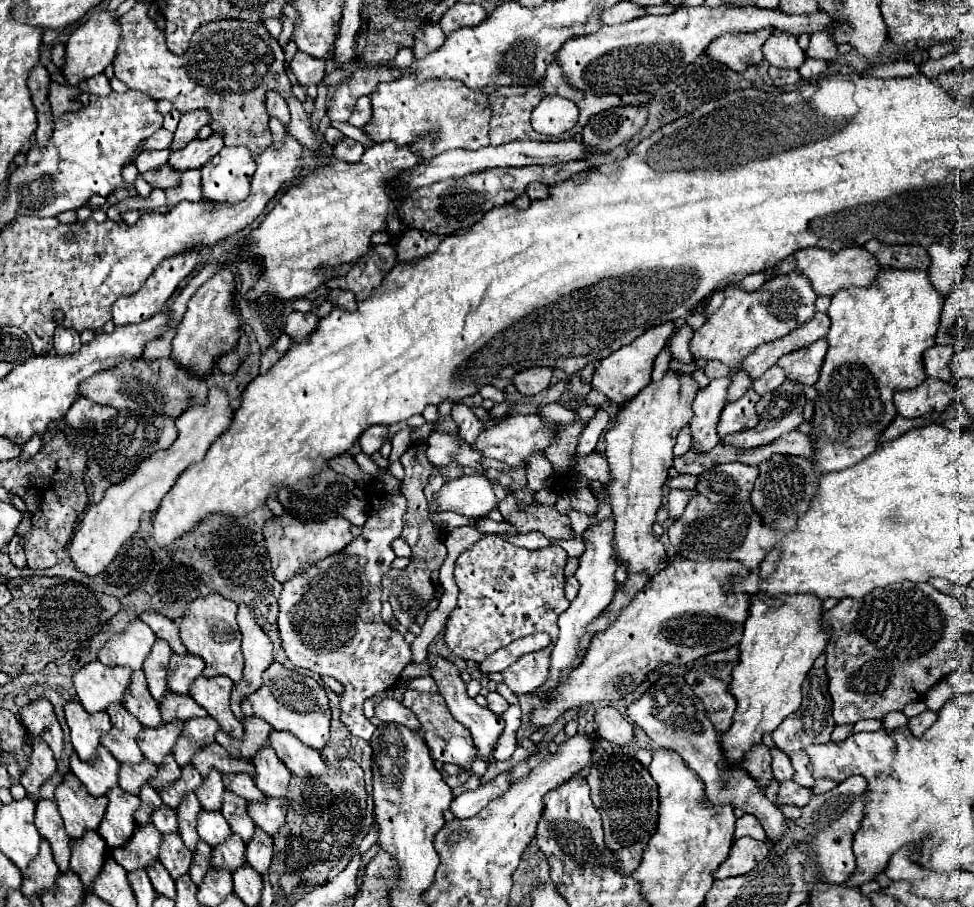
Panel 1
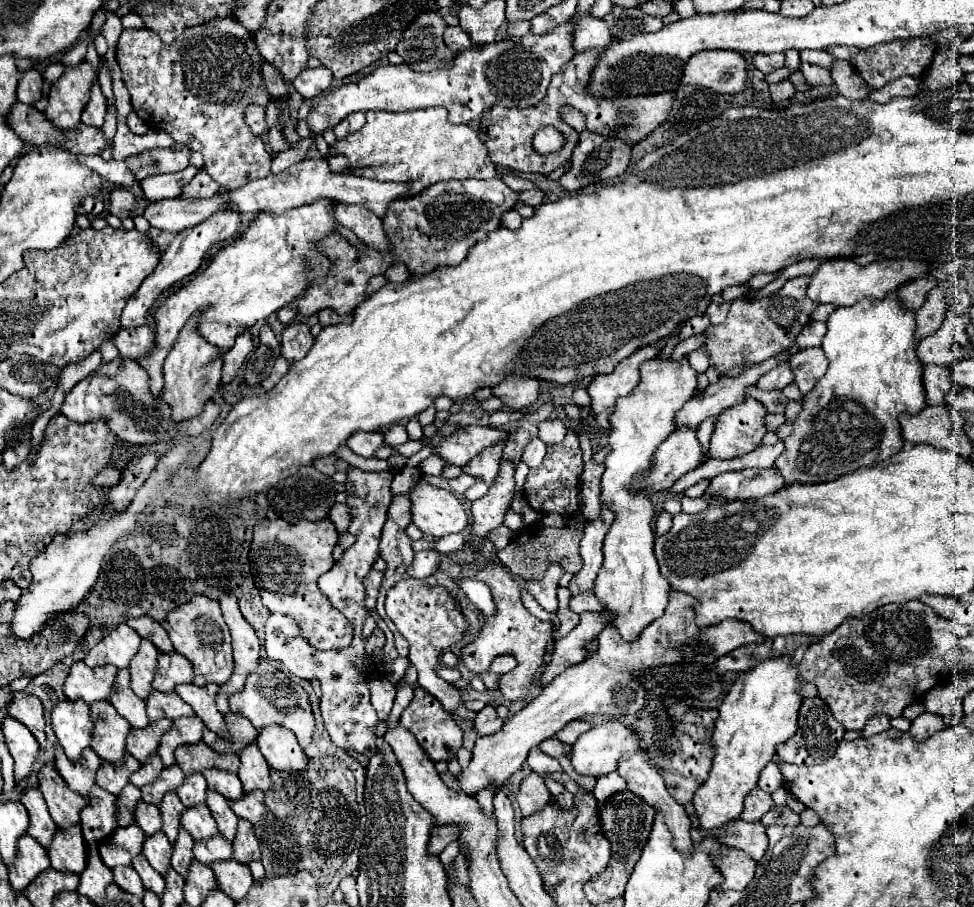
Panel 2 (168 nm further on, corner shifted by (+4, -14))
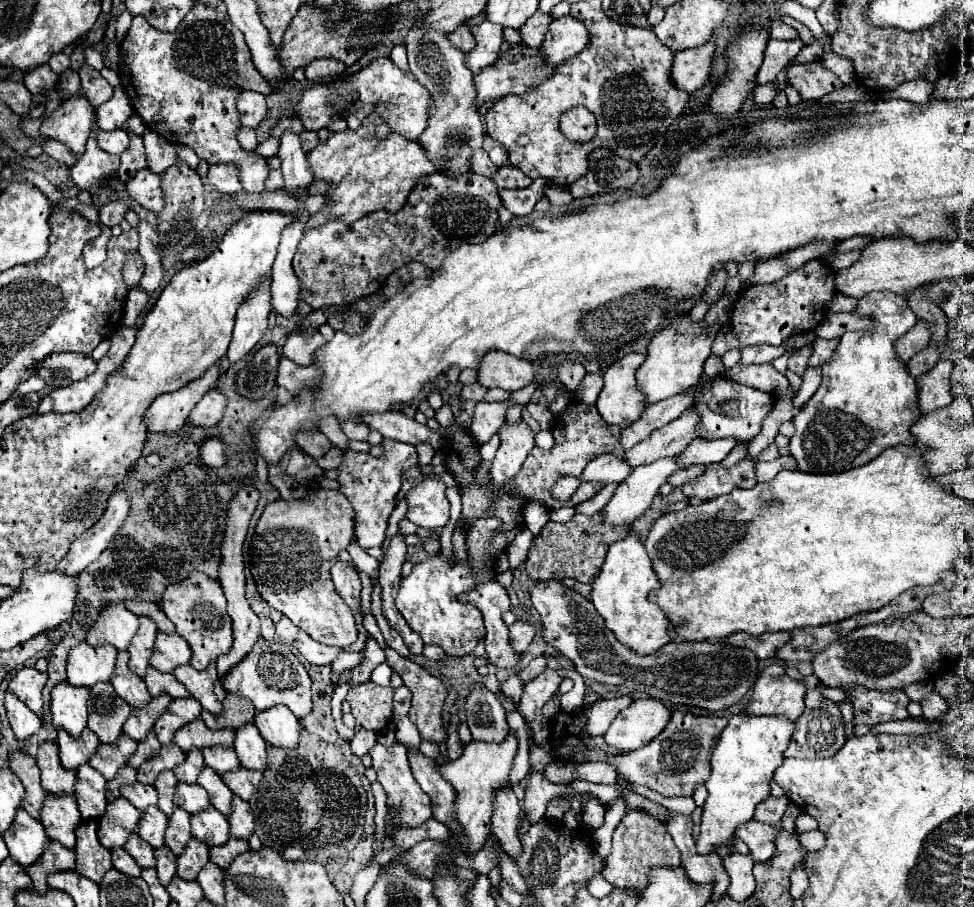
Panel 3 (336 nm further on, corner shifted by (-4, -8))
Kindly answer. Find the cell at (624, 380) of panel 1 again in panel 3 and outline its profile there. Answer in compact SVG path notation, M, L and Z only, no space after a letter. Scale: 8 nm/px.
M626 354L616 360L604 374L604 388L596 400L596 410L606 424L630 426L644 410L644 396L636 386L636 370L644 354Z

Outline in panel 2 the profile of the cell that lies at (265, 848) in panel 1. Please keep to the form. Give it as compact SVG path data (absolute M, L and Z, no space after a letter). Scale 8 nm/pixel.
M240 820L238 834L236 834L236 840L232 842L232 846L234 846L234 860L240 864L250 864L250 862L262 858L254 828L246 820Z

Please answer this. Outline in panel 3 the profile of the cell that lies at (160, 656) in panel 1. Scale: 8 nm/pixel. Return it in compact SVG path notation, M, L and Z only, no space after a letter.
M140 616L138 620L140 620L140 628L138 628L138 632L134 634L134 638L132 638L130 646L128 646L128 654L130 654L128 666L130 666L130 670L132 670L134 674L144 676L144 670L146 670L148 664L150 664L148 660L150 660L150 656L152 656L152 648L154 648L154 640L156 640L158 628L156 628L156 624L154 624L150 618L146 618L146 616Z

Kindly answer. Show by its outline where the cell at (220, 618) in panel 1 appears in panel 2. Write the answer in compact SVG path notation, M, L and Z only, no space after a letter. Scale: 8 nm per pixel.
M196 596L196 600L190 600L188 604L182 604L180 608L168 612L166 618L170 630L170 640L174 644L174 650L182 656L186 656L194 664L194 684L204 686L204 684L218 684L222 686L224 682L230 680L232 670L234 670L234 660L232 660L232 638L230 630L222 618L220 604L214 600L208 600L204 596Z

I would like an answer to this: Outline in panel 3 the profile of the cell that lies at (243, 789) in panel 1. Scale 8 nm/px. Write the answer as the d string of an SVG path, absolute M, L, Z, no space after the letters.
M210 746L210 748L202 748L202 754L204 754L204 762L210 768L214 768L218 774L224 774L228 770L236 770L240 766L234 748Z

